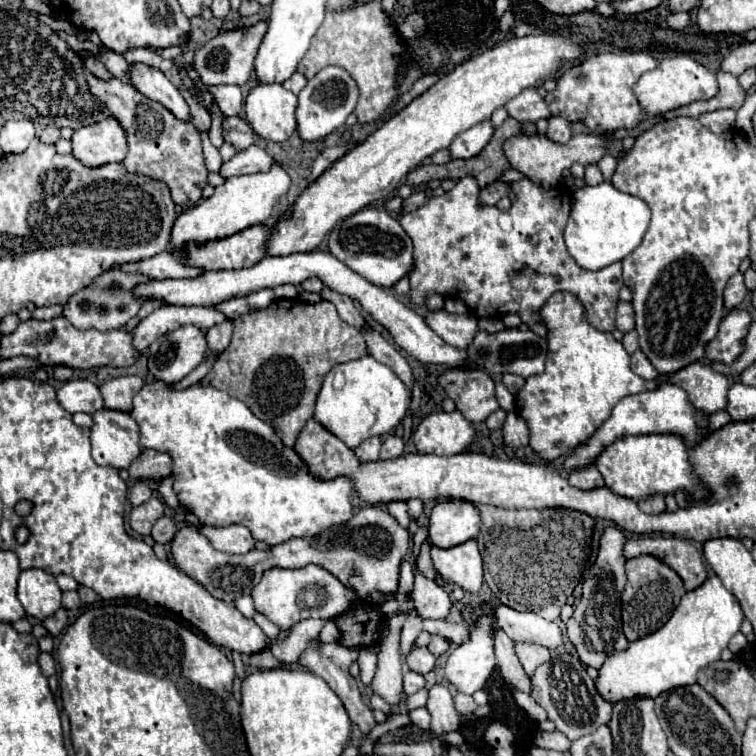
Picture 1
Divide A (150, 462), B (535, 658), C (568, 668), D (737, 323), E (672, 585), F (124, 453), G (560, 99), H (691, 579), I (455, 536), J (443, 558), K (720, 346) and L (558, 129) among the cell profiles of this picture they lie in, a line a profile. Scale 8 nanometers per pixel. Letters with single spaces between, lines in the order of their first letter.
A
B
C
D K
E
F
G
H
I
J
L

